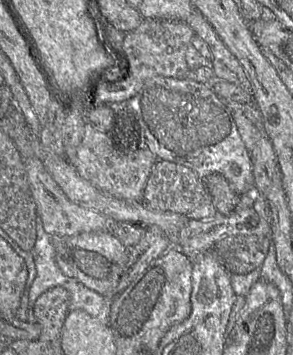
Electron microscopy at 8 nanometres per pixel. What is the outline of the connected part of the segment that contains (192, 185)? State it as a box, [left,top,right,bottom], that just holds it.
[142,160,217,219]

